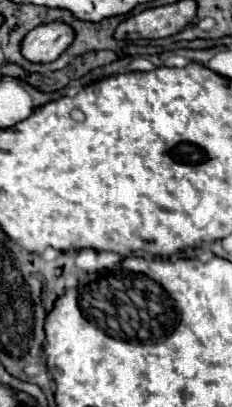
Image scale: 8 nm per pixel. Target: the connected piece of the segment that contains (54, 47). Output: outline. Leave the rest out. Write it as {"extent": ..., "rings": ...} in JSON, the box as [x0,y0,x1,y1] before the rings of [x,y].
{"extent":[22,23,74,63],"rings":[[[46,23],[34,27],[22,39],[22,57],[32,63],[56,61],[72,43],[74,31],[64,23]]]}

